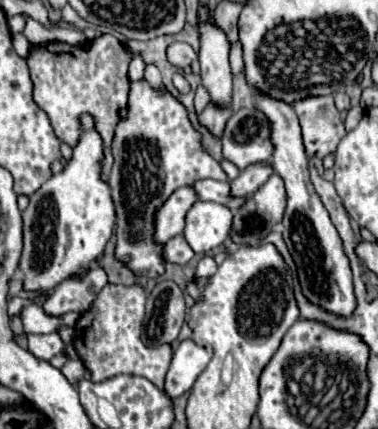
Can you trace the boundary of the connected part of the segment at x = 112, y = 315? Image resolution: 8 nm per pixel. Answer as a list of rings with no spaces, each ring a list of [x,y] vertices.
[[[106,284],[98,294],[92,308],[80,316],[74,332],[74,346],[84,362],[84,366],[92,372],[92,382],[102,382],[118,374],[136,374],[148,378],[154,386],[162,388],[172,348],[160,346],[158,350],[146,348],[140,340],[140,326],[144,316],[144,290],[140,286],[116,286]]]

